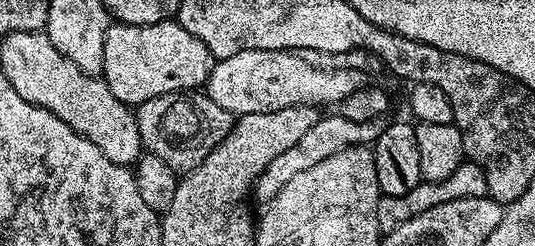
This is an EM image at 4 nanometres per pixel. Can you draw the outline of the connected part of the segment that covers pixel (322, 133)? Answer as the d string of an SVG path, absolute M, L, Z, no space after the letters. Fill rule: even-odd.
M337 112L332 113L332 118L321 116L317 124L313 124L313 128L309 128L309 132L305 132L305 136L297 140L297 144L293 144L293 148L285 148L285 152L281 152L281 156L274 158L265 168L265 172L257 176L253 187L253 198L256 198L259 204L273 200L273 196L277 196L277 192L281 192L281 188L285 188L285 184L293 180L293 176L306 172L316 164L321 164L321 160L329 160L329 156L334 156L336 152L345 152L345 148L370 147L377 140L377 136L381 136L382 131L383 126L375 120L358 122L349 120Z

